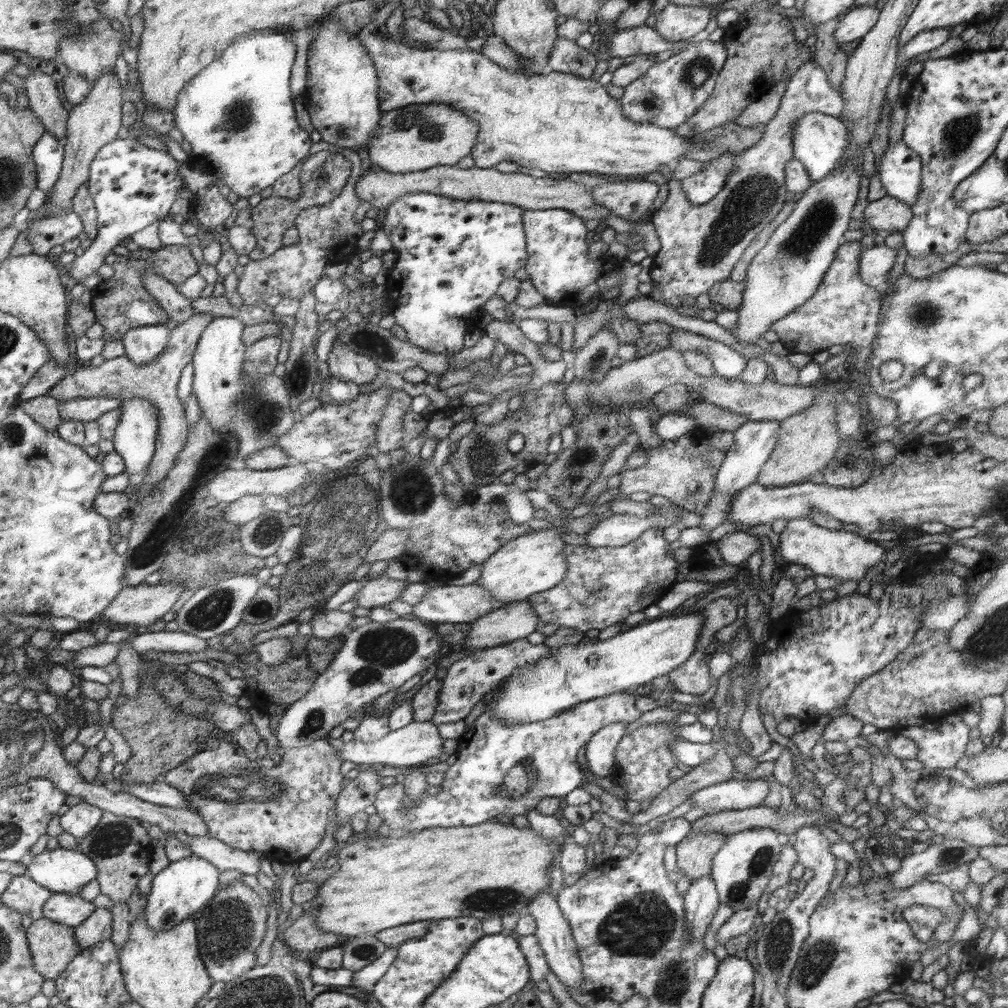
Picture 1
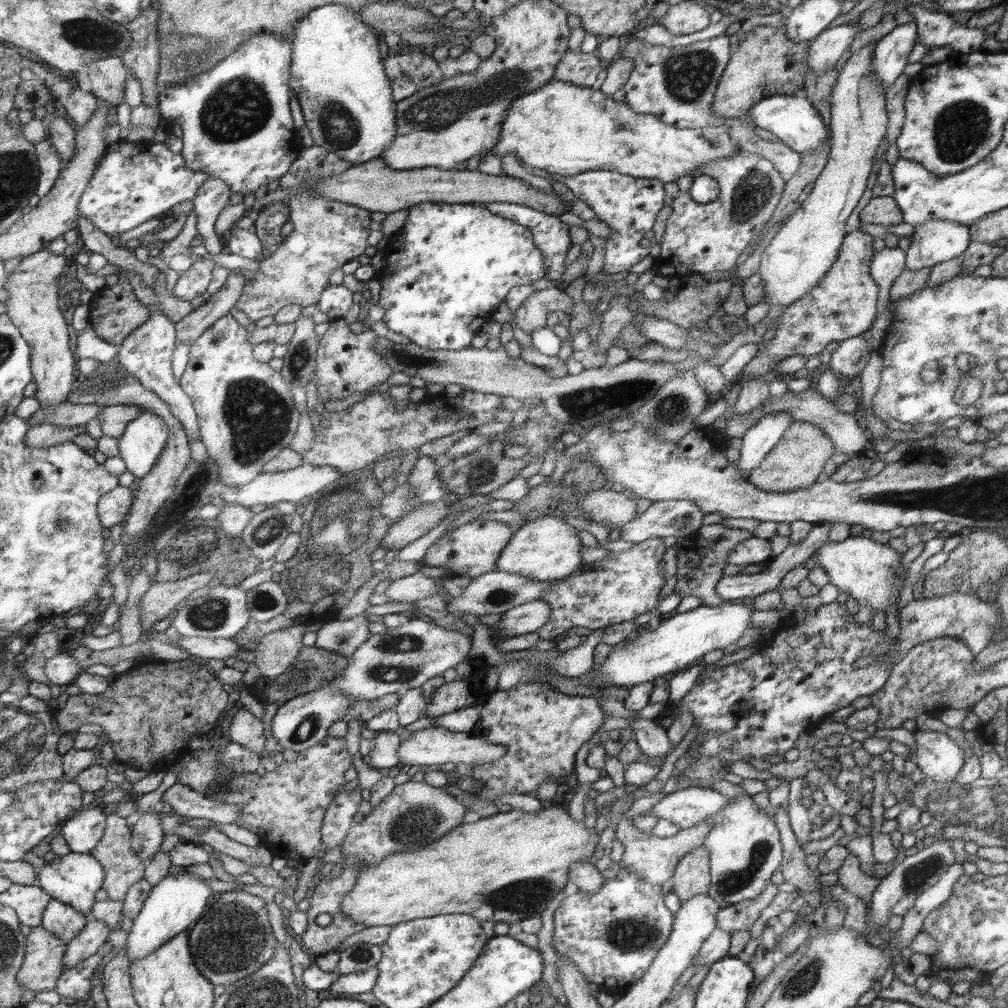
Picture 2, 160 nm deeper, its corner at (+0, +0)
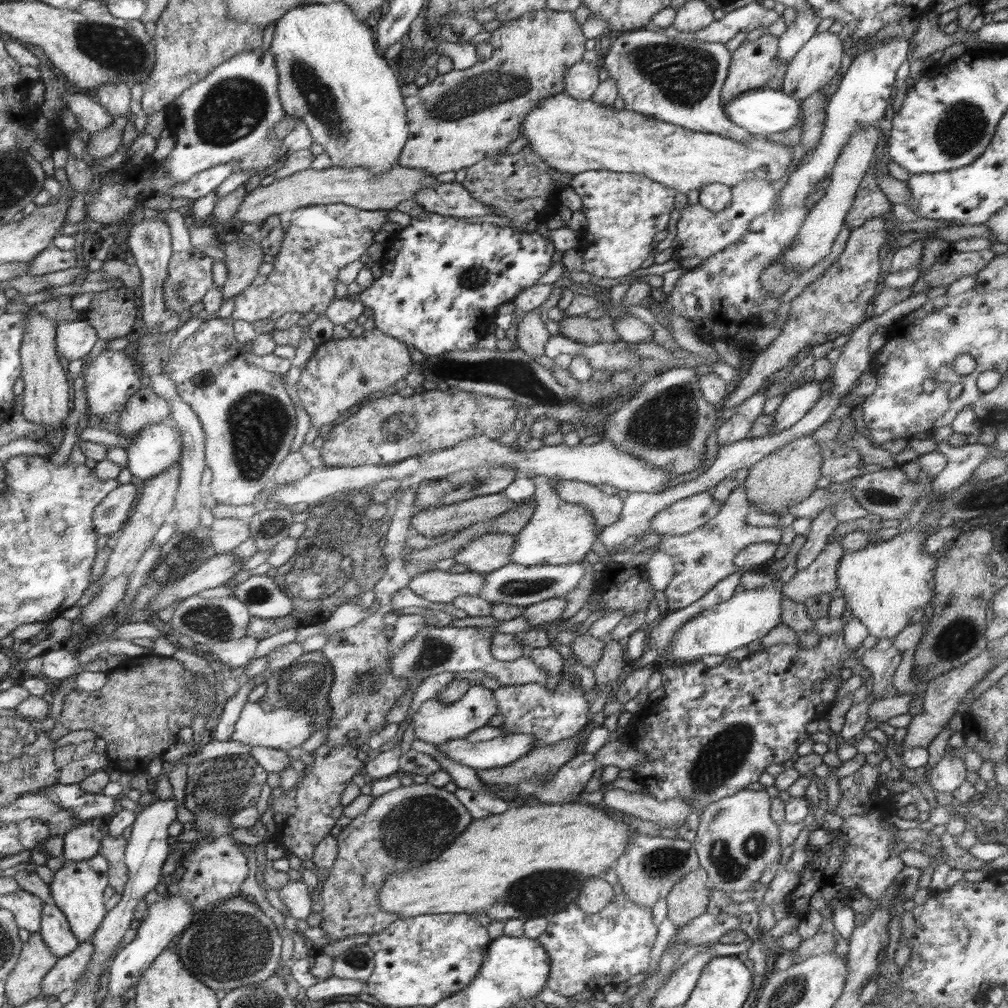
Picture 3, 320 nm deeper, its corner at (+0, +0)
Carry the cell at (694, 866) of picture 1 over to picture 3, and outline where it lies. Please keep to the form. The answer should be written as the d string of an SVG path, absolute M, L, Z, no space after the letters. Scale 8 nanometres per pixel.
M700 867L694 872L689 872L672 887L666 897L667 918L678 928L704 915L708 909L710 889L705 869Z

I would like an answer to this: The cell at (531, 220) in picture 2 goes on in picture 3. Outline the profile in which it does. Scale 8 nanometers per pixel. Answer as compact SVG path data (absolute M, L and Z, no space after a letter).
M456 180L419 190L413 198L424 210L436 214L473 217L495 214L493 206L474 200Z

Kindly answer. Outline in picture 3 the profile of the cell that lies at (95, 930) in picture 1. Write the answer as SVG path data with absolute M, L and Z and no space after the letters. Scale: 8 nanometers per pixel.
M89 938L86 942L79 944L79 948L67 957L59 958L54 968L47 974L42 982L42 994L40 997L46 999L55 998L60 992L68 990L72 982L79 980L87 969L92 958L94 947Z

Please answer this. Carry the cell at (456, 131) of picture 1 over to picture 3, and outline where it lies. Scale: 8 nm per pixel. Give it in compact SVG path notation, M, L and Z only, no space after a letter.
M533 10L520 18L503 22L498 29L491 32L493 55L488 60L479 60L469 69L453 68L448 73L439 74L433 81L427 81L422 87L416 87L413 82L405 85L403 99L407 103L411 134L400 153L399 165L424 169L437 175L467 169L485 158L504 154L504 150L521 136L521 126L526 115L544 99L564 92L566 71L583 61L582 54L586 52L584 44L587 38L574 15L568 11Z

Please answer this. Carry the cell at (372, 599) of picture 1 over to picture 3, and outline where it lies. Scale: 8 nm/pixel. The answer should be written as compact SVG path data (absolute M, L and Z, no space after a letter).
M435 568L416 577L409 577L405 587L430 602L448 604L462 595L480 597L484 576L468 570L464 574L450 574L449 571Z

